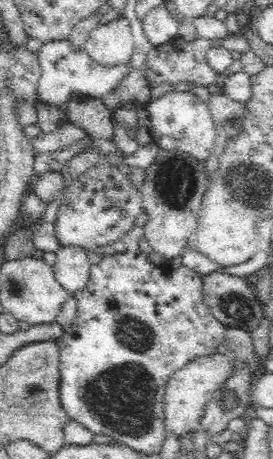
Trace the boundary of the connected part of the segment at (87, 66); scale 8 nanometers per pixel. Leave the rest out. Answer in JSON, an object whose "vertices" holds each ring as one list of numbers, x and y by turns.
{"vertices":[[68,39,44,43,38,50,38,61,41,67,41,77,36,87,38,101,44,105,52,105,56,109,66,109,68,101,80,95,89,101,101,100,104,95,114,91,132,69,130,62,115,66,99,64,84,47,74,46]]}

